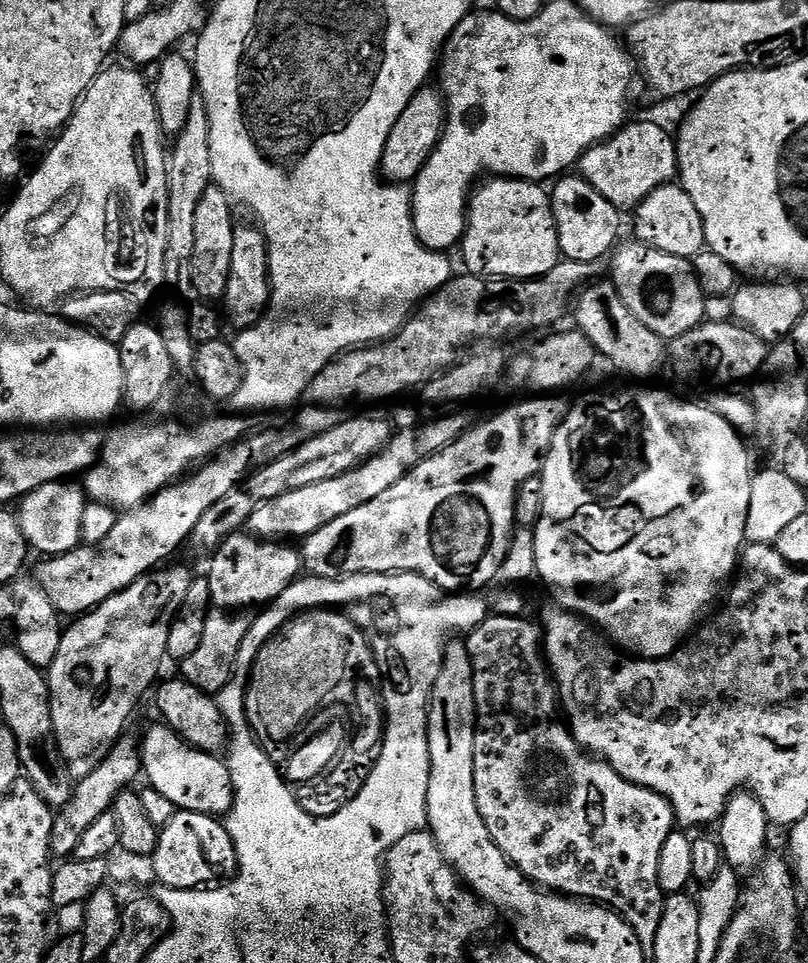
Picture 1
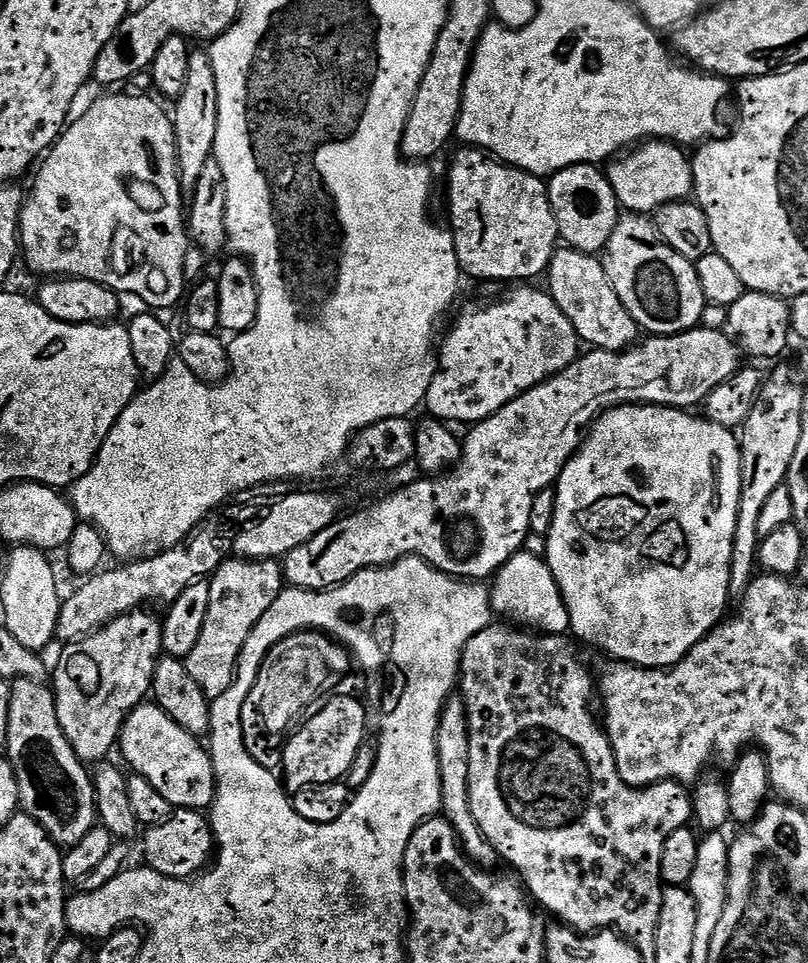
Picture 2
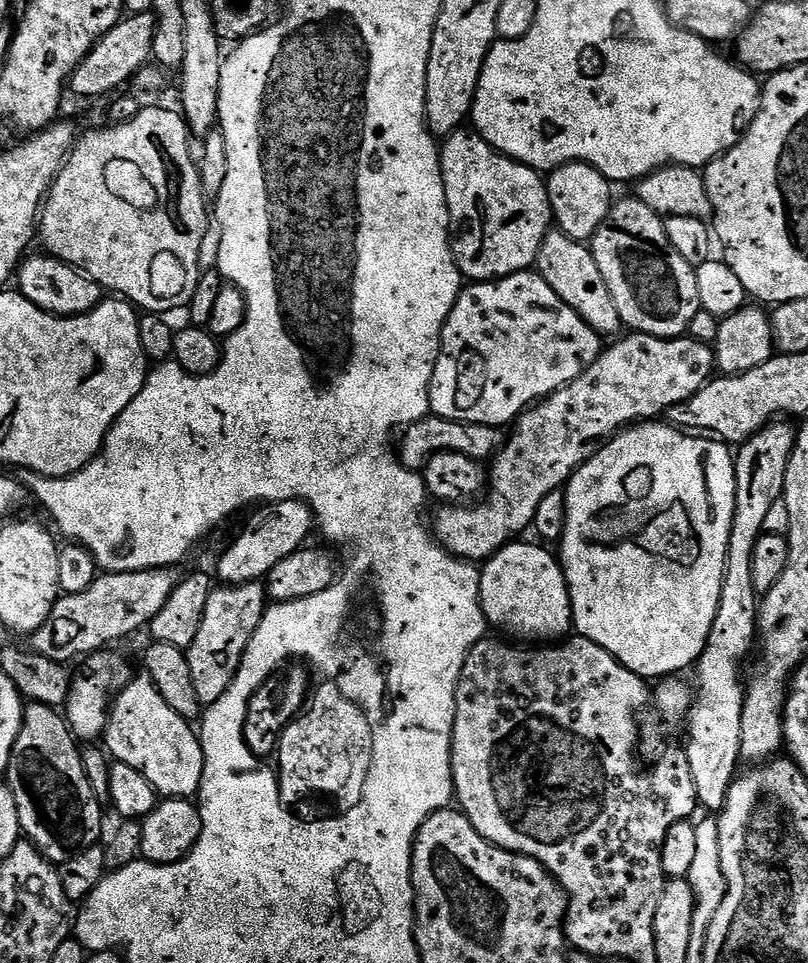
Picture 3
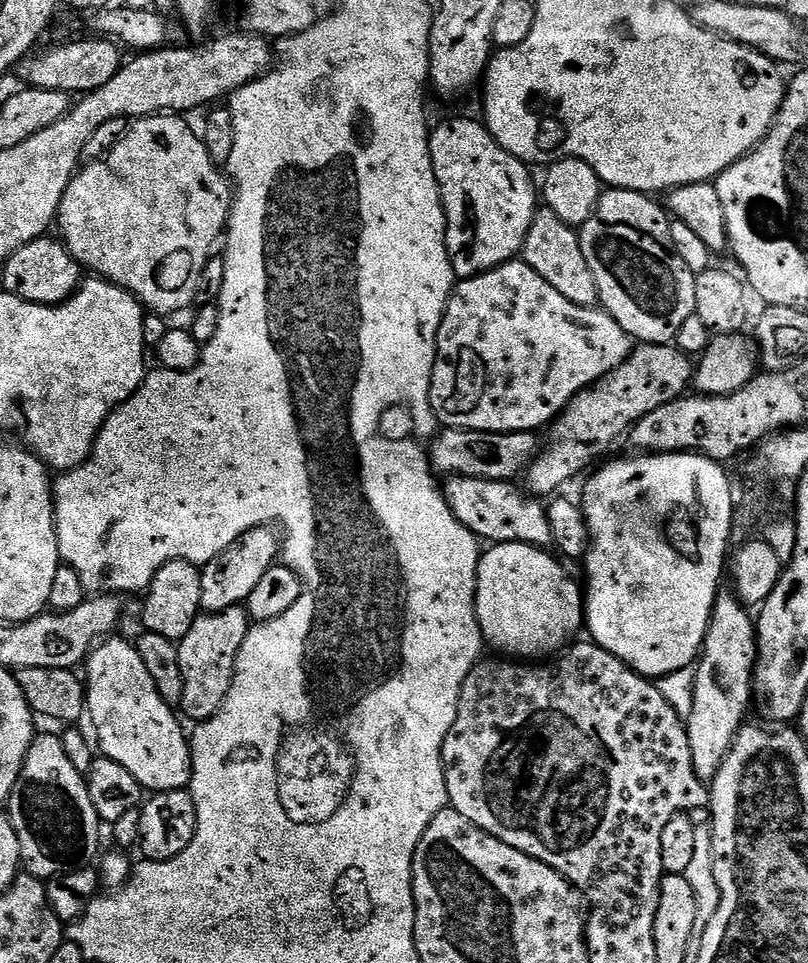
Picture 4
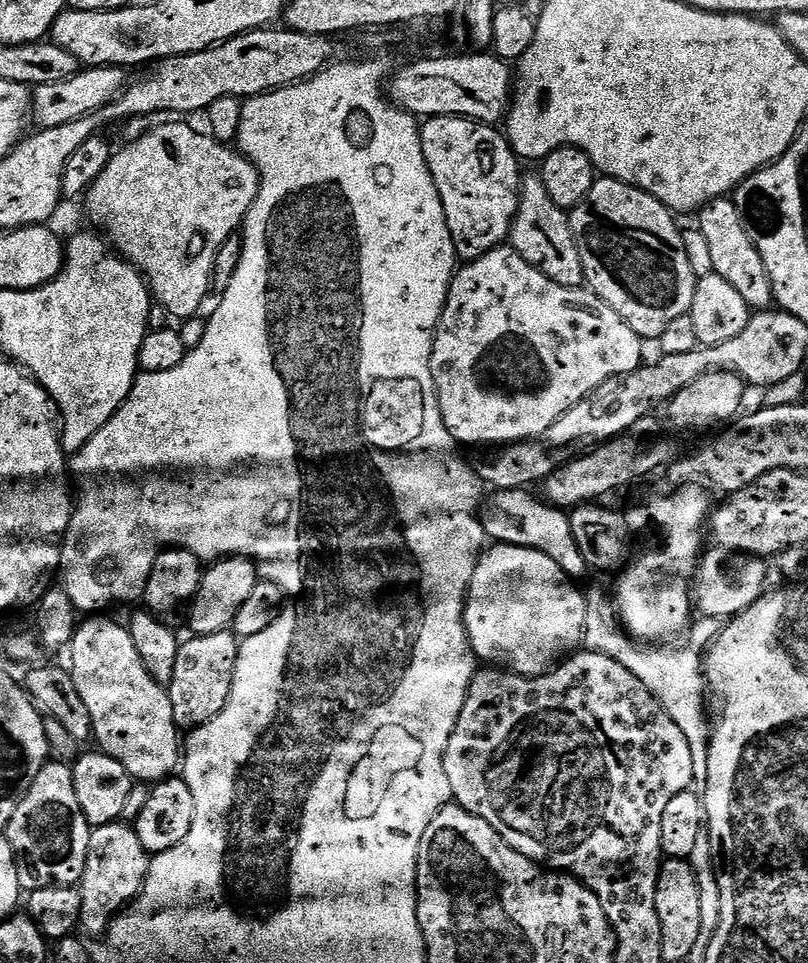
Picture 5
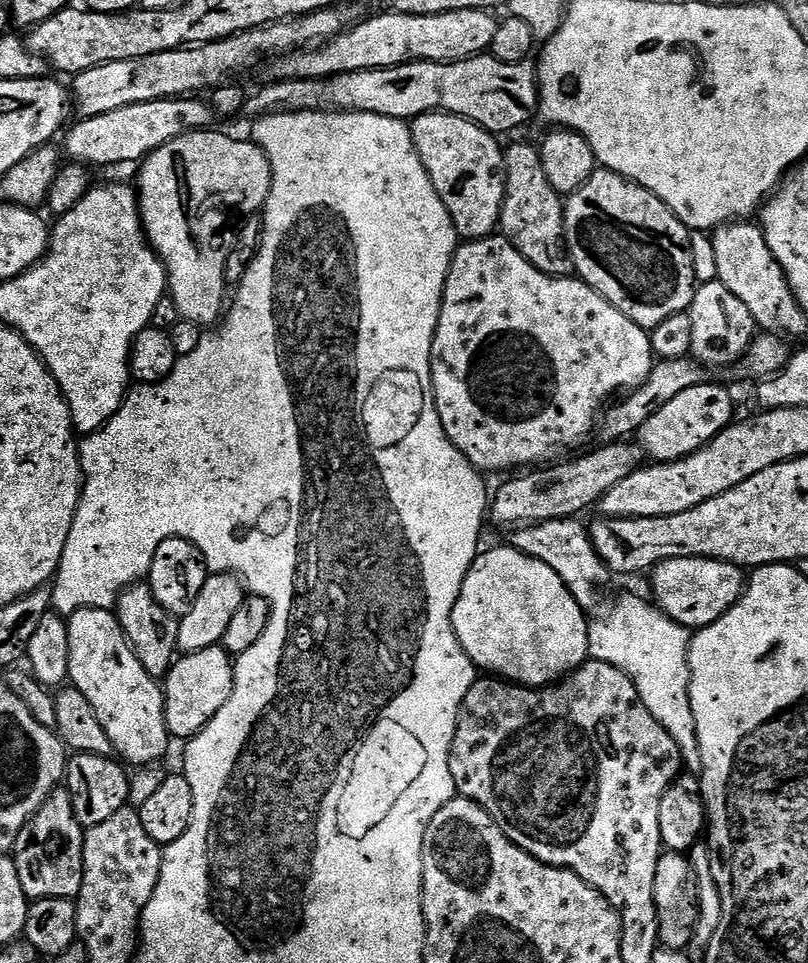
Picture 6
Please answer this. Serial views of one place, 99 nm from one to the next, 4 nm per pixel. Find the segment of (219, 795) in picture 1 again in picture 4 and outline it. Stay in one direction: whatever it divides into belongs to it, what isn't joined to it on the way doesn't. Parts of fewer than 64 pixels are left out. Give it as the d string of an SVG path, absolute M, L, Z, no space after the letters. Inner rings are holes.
M108 638L96 645L88 653L86 669L86 716L92 719L96 731L95 743L103 755L110 757L118 766L126 766L134 778L149 793L178 792L187 789L192 783L192 749L189 737L184 736L184 728L176 721L173 705L167 704L150 678L150 670L142 662L135 643L130 639Z

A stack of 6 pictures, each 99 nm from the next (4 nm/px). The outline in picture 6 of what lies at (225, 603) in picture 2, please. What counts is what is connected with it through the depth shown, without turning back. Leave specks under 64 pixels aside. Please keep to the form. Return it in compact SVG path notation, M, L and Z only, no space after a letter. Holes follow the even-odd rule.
M220 644L181 655L162 681L169 737L176 739L177 736L181 742L187 742L197 736L218 714L218 710L222 710L226 702L230 702L235 677L236 665L233 657Z

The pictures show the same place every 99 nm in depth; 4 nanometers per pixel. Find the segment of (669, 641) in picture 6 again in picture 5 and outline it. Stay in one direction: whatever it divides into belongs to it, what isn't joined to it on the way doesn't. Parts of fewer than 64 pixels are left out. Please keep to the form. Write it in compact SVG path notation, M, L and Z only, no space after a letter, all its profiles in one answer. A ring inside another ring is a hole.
M588 592L586 599L586 626L584 627L583 647L590 652L606 654L606 658L614 658L646 686L656 696L656 701L678 722L678 730L686 734L686 742L690 742L690 754L697 766L707 765L708 746L710 743L710 720L704 713L704 692L706 696L706 649L720 635L721 625L717 617L706 616L697 619L691 625L692 641L681 648L676 646L657 646L647 642L633 640L624 631L613 601L608 600L600 592Z

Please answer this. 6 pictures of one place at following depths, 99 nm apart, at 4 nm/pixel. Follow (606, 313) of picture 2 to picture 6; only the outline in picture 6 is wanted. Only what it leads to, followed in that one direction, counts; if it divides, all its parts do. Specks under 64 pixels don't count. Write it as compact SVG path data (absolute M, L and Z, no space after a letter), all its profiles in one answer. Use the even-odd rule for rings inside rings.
M512 144L504 148L504 205L500 211L499 231L538 270L547 276L571 277L574 269L564 247L565 201L550 186L542 170L539 147Z

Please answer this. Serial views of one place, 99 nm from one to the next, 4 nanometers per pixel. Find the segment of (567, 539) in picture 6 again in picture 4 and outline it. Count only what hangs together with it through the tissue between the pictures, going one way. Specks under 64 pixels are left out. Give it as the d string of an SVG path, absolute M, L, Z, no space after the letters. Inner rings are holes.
M449 477L446 484L443 485L442 491L451 512L455 514L464 526L466 526L479 539L489 543L519 543L532 544L536 547L549 547L552 541L550 524L547 509L545 505L531 495L528 495L523 489L518 490L516 484L507 480L494 479L476 479L466 477Z

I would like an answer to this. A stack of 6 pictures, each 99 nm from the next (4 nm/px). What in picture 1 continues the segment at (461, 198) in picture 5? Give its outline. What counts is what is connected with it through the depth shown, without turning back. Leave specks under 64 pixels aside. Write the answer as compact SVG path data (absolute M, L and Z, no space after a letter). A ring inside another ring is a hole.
M488 178L480 186L468 201L468 225L464 228L462 241L464 264L468 267L465 269L477 276L499 276L509 280L532 280L554 270L562 257L551 195L545 189L543 192L539 183L519 178Z

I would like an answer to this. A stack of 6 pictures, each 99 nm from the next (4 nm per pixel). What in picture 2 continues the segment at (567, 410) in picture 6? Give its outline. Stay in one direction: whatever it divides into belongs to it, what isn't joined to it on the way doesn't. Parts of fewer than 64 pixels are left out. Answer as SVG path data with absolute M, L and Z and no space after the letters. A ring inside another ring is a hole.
M516 286L509 296L504 296L501 300L496 300L493 304L488 304L485 308L468 308L456 320L456 325L448 332L448 337L444 340L444 345L438 348L438 371L434 374L434 378L430 382L430 390L428 391L428 399L426 408L433 417L439 421L451 422L450 420L461 420L464 426L471 426L480 420L490 418L490 414L494 414L498 410L502 410L502 406L506 406L514 398L518 398L526 390L530 390L534 386L538 386L544 380L556 376L562 370L566 370L566 366L570 366L581 355L582 341L578 333L574 330L574 326L570 326L570 318L566 318L566 314L562 314L562 310L558 310L558 302L554 302L554 298L548 295L547 291L540 292L536 286Z

